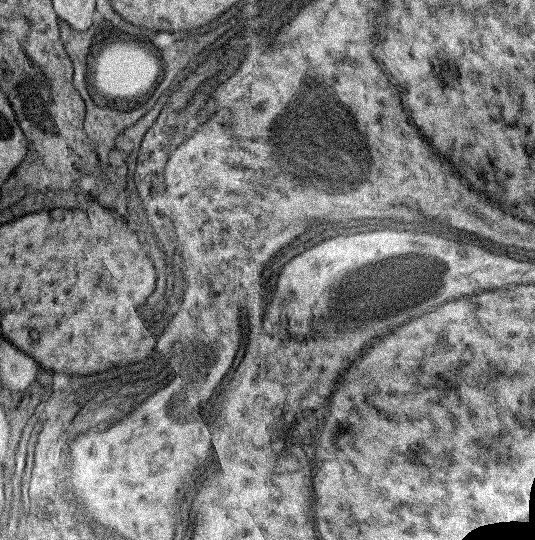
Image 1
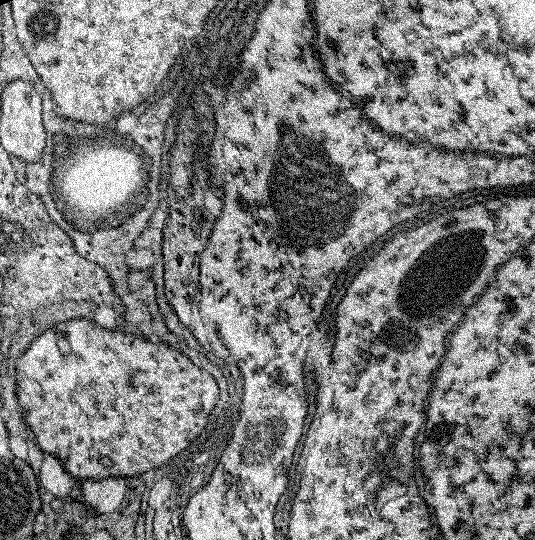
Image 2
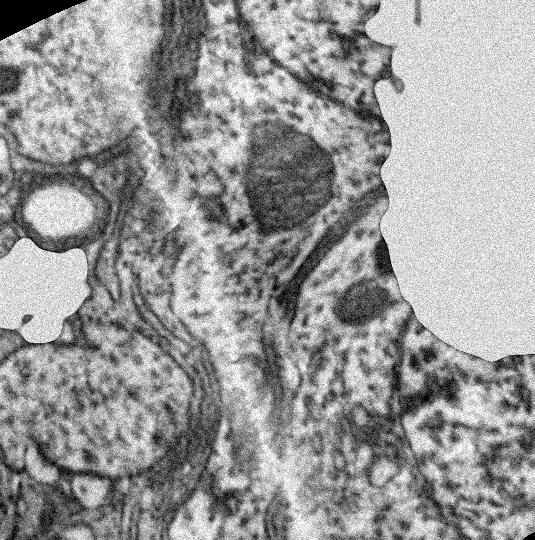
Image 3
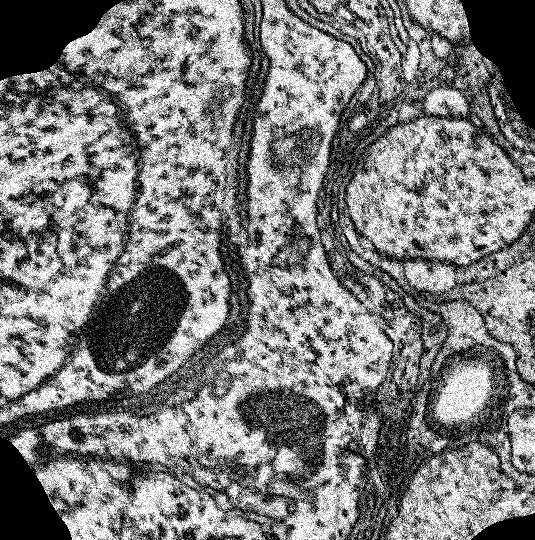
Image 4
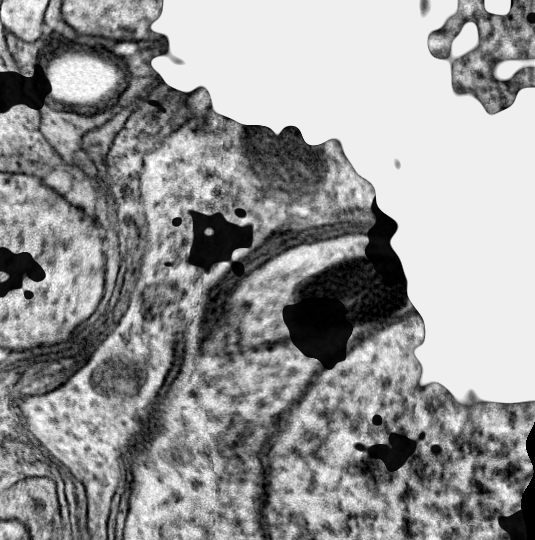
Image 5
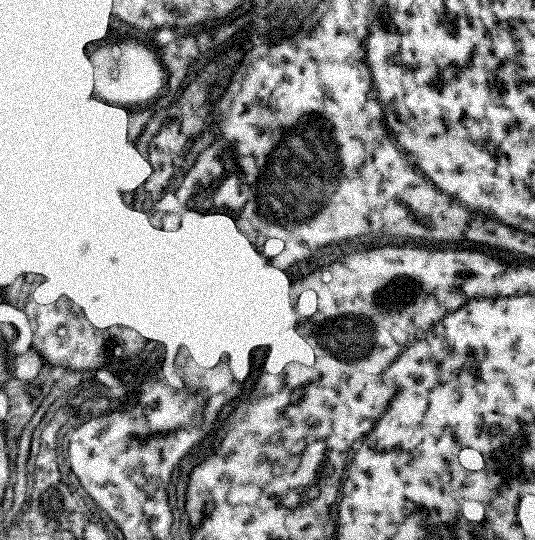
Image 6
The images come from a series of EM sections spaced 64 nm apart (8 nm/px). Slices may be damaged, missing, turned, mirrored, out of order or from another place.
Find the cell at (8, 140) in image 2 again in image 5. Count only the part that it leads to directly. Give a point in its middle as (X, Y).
(23, 9)

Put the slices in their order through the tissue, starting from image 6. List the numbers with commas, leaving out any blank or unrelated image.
6, 3, 2, 1, 5, 4

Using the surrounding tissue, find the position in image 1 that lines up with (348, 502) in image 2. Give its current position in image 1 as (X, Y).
(250, 455)

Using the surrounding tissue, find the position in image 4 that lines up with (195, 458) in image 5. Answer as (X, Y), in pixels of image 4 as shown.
(199, 109)

